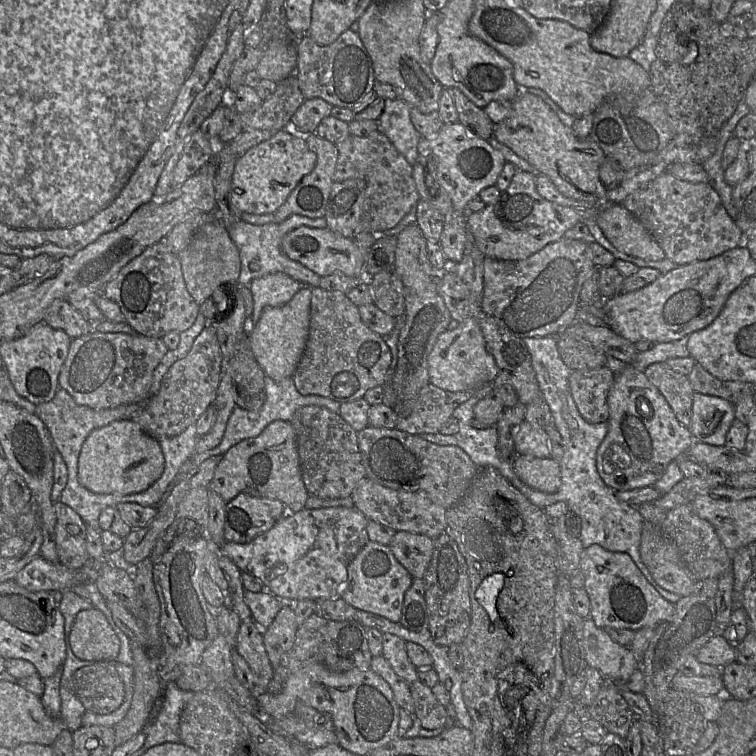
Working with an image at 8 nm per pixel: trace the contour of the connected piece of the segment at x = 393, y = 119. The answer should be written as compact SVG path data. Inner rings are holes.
M401 98L385 99L385 107L378 123L379 131L387 136L397 151L413 167L419 161L418 143L421 135L411 121L411 108L412 106Z

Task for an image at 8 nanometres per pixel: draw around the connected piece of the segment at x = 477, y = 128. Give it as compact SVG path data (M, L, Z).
M450 89L458 121L478 137L489 140L493 137L495 124L487 116L483 108L479 108L470 101L459 89Z

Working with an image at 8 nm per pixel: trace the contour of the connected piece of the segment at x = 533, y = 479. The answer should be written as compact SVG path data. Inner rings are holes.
M517 455L513 469L518 478L533 489L545 493L556 492L561 485L560 466L550 458Z

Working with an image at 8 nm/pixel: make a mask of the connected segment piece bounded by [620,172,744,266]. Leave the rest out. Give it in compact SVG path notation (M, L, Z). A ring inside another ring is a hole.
M665 172L644 188L628 195L620 204L630 211L662 248L666 258L678 266L714 258L741 245L744 234L722 204L721 198L709 183L692 183Z

